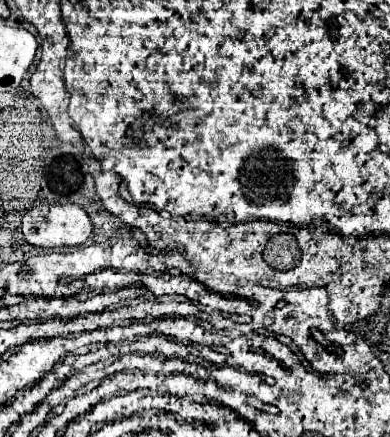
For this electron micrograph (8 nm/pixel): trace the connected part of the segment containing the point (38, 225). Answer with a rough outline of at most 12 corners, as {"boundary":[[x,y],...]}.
{"boundary":[[40,203],[22,217],[30,245],[82,245],[92,223],[76,203]]}

